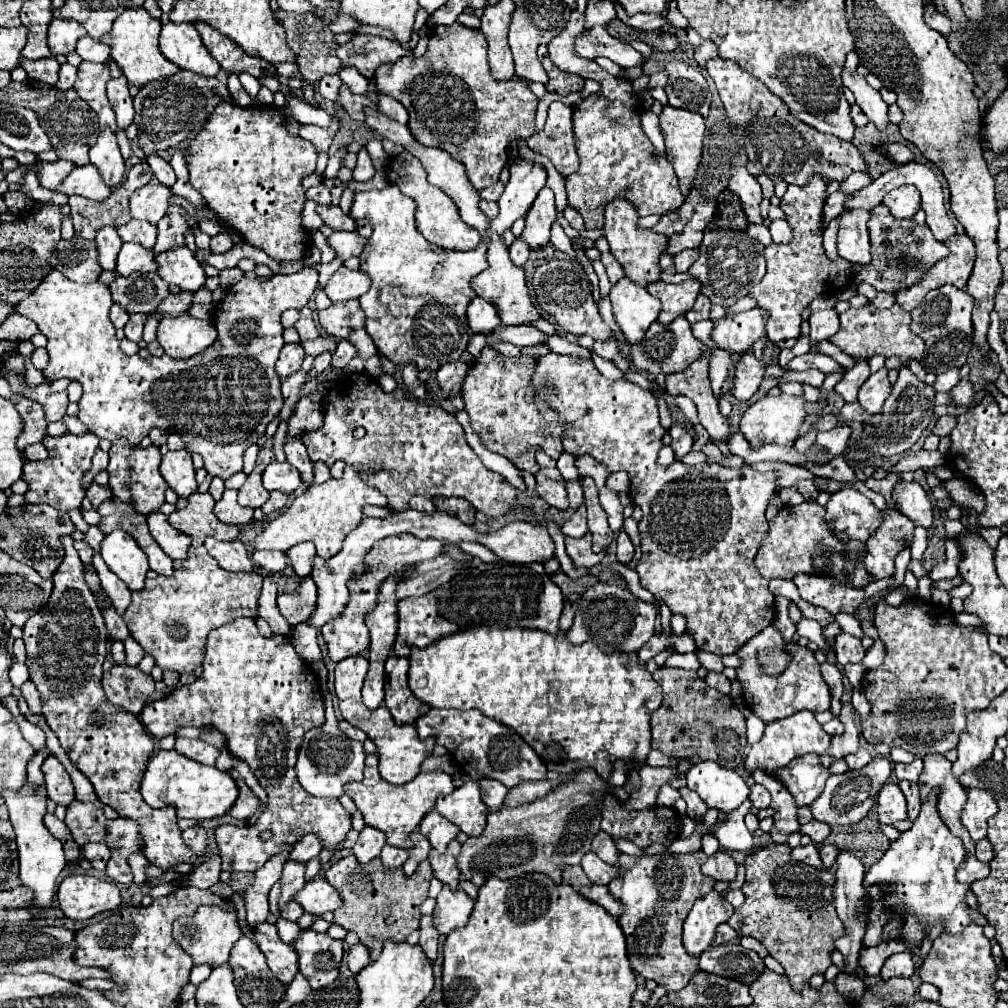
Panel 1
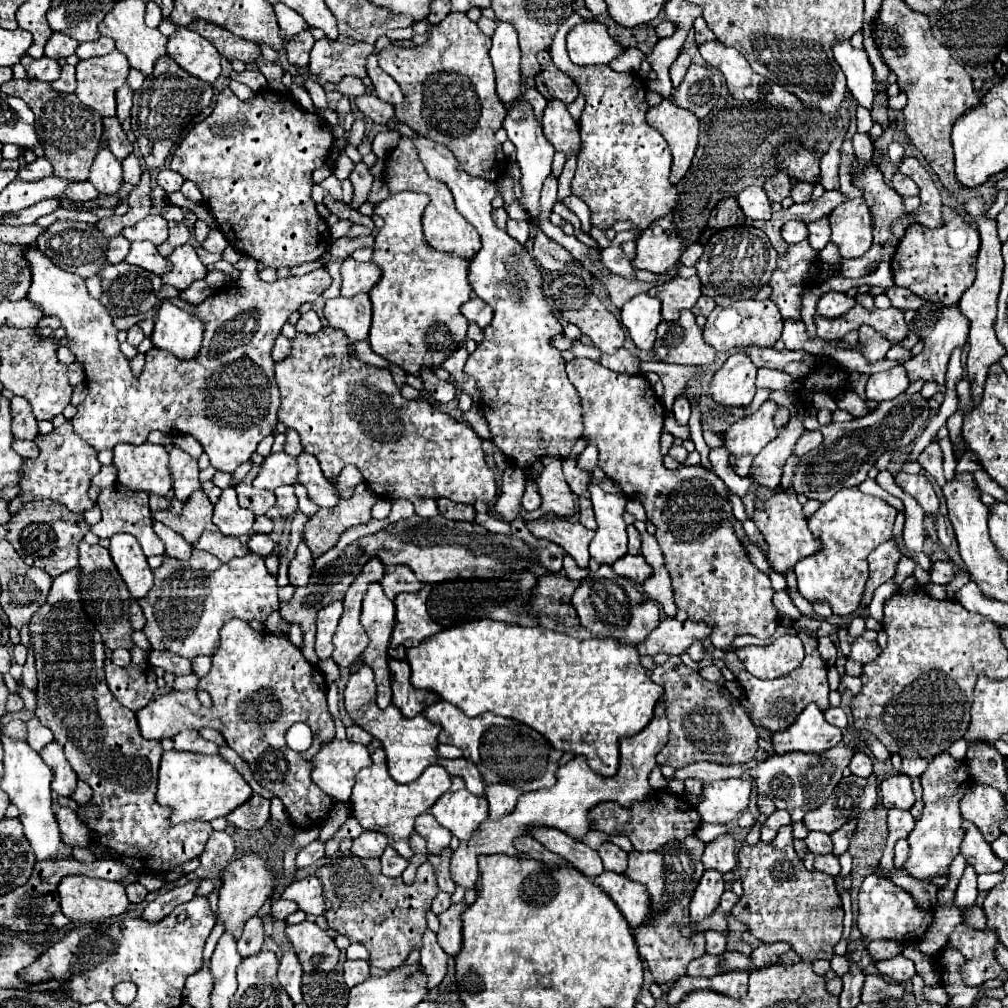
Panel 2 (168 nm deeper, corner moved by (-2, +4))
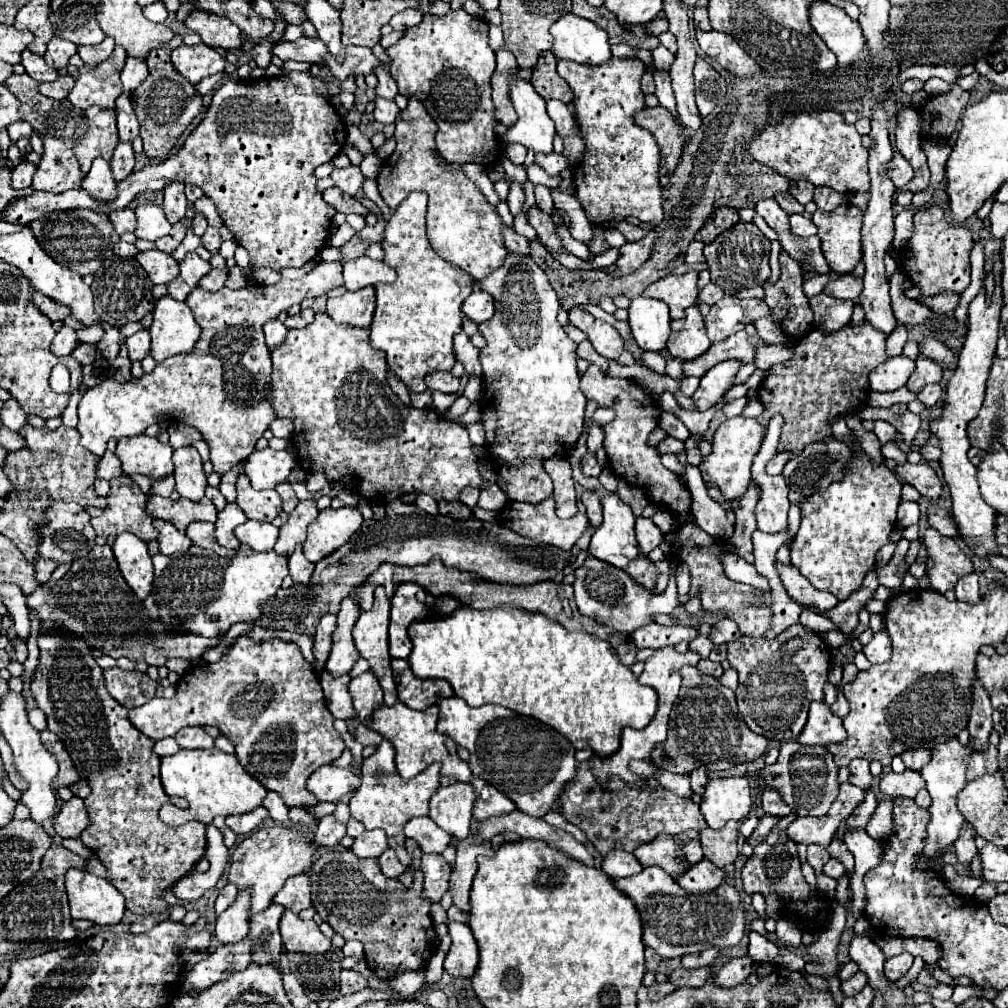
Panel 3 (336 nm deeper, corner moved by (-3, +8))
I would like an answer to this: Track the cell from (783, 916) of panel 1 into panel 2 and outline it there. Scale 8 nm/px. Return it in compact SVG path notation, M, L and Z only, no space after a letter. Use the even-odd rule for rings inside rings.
M783 826L773 842L757 842L753 846L741 846L739 872L743 880L743 896L733 908L733 916L747 924L749 932L761 942L789 942L791 948L805 962L815 962L819 958L831 958L833 946L841 940L843 932L843 904L835 890L835 878L831 874L821 874L819 870L809 872L799 860L793 848L791 826Z

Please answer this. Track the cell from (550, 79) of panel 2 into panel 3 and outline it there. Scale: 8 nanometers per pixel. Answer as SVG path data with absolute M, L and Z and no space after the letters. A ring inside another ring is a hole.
M548 50L540 54L538 64L532 68L532 86L544 100L560 100L564 104L572 102L570 86L556 72L556 56Z

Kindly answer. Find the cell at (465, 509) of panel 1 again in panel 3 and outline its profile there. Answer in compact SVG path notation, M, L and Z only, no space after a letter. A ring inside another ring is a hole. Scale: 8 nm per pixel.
M440 500L438 506L440 506L440 514L450 516L454 520L468 520L468 518L472 518L472 510L468 506L464 506L462 502L458 502L458 500L454 500L454 502Z

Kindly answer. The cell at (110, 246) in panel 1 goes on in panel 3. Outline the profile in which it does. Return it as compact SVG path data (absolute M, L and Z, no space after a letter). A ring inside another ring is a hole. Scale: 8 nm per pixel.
M118 242L116 246L114 246L114 254L116 256L124 256L124 258L134 258L136 254L138 254L138 248L134 246L134 244L128 244L128 242Z

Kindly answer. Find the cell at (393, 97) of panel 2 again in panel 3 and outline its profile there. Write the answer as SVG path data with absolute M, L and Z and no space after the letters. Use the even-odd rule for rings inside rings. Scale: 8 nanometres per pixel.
M384 66L376 68L376 76L378 76L376 96L380 96L380 98L388 98L388 100L394 100L394 96L398 94L398 86L396 86L394 78L384 70Z

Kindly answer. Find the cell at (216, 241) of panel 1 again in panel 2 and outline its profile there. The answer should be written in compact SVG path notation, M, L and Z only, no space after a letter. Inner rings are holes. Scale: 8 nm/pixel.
M213 228L211 232L209 232L209 236L207 236L207 240L203 242L203 248L207 250L207 252L223 252L225 248L227 248L227 240L225 240L225 236L223 236L223 232L219 230L219 228Z

